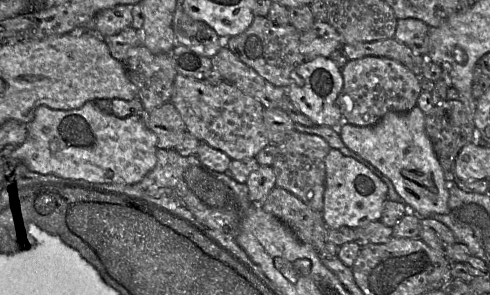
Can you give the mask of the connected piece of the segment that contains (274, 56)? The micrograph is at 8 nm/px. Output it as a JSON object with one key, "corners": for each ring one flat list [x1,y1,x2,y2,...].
{"corners":[[255,16,243,33,229,38,224,45,244,64,252,68,271,84,287,88,294,78,296,68,304,61,300,52,301,33,293,25,276,25,268,17]]}

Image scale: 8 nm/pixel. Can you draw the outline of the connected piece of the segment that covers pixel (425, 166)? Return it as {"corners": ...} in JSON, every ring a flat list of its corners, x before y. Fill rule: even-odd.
{"corners":[[415,106,406,113,388,112,372,126,342,124,338,129,349,150,367,160,387,176,408,209,421,218,449,211,449,183,425,130,425,114]]}

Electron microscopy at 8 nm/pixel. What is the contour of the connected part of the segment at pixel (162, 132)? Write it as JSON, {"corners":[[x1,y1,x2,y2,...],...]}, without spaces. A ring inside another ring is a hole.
{"corners":[[172,102,147,112,146,125,157,136,160,149,175,149,187,132,184,120]]}

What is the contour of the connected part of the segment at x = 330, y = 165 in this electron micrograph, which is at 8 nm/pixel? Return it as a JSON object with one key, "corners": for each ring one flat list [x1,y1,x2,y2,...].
{"corners":[[331,148,325,158,325,191,322,218,328,228,358,228,379,221,387,200,387,185,369,168]]}

